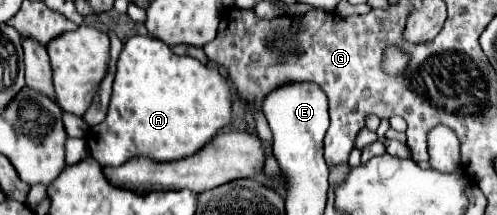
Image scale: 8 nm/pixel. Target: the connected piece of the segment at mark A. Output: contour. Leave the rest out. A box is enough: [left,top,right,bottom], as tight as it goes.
[87,35,231,167]

